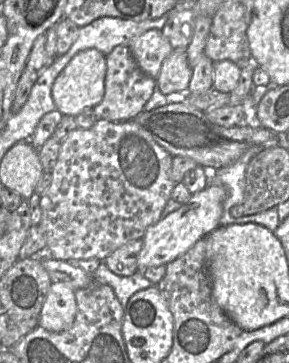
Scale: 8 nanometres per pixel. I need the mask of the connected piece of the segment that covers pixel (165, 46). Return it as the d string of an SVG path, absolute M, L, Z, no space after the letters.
M151 29L134 38L129 49L140 69L156 79L164 59L171 54L173 48L162 30Z

